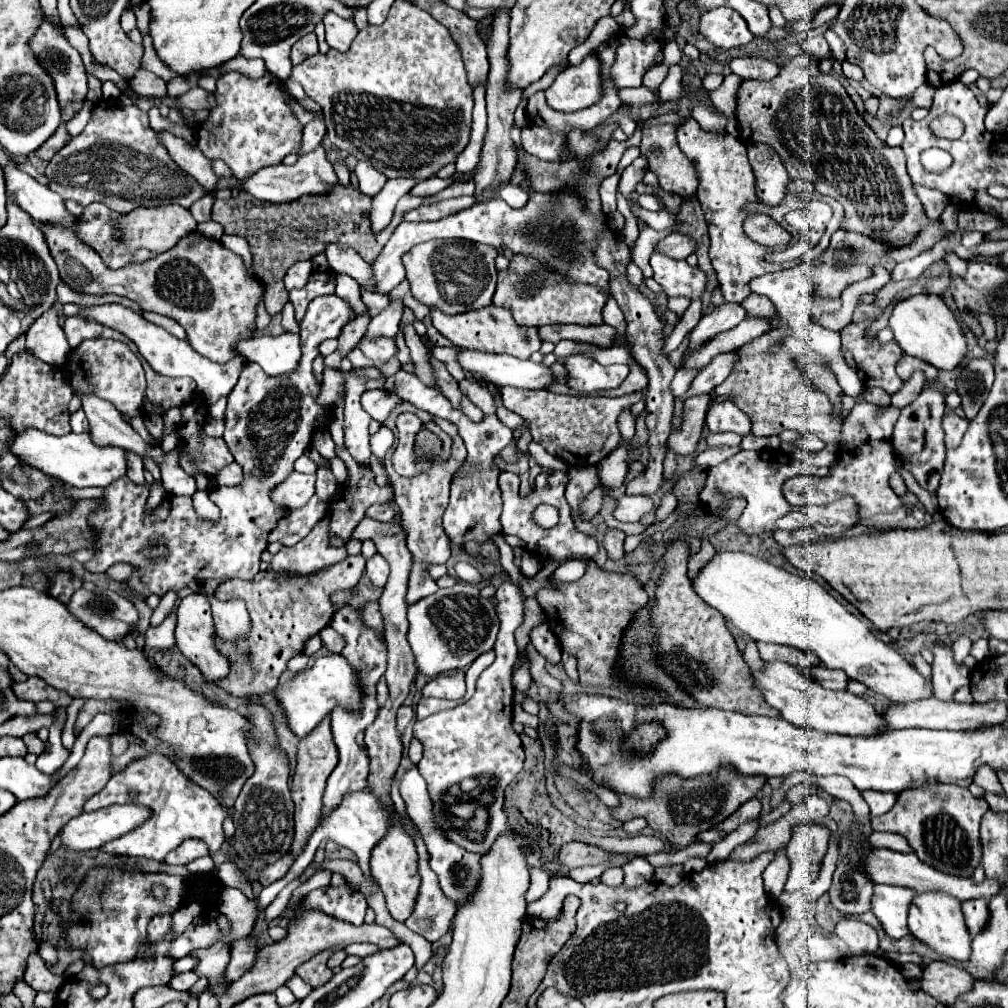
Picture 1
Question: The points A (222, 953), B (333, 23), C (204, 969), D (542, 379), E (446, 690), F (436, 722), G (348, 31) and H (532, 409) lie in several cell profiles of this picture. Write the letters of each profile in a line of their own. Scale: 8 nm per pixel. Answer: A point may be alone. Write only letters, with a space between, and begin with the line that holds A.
A C
B G
D
E
F
H

